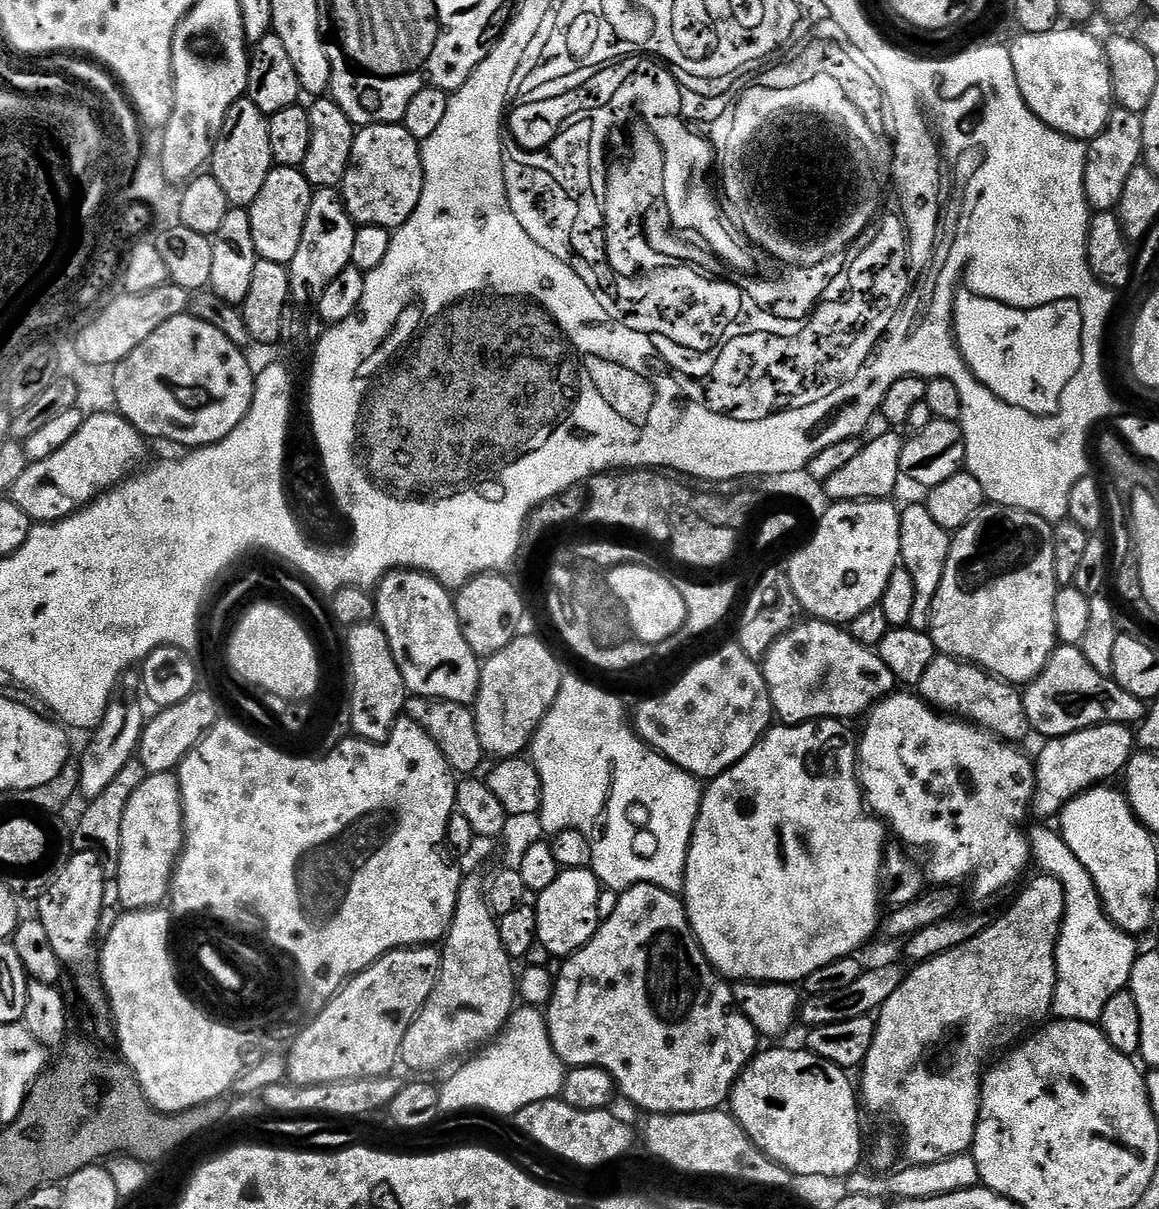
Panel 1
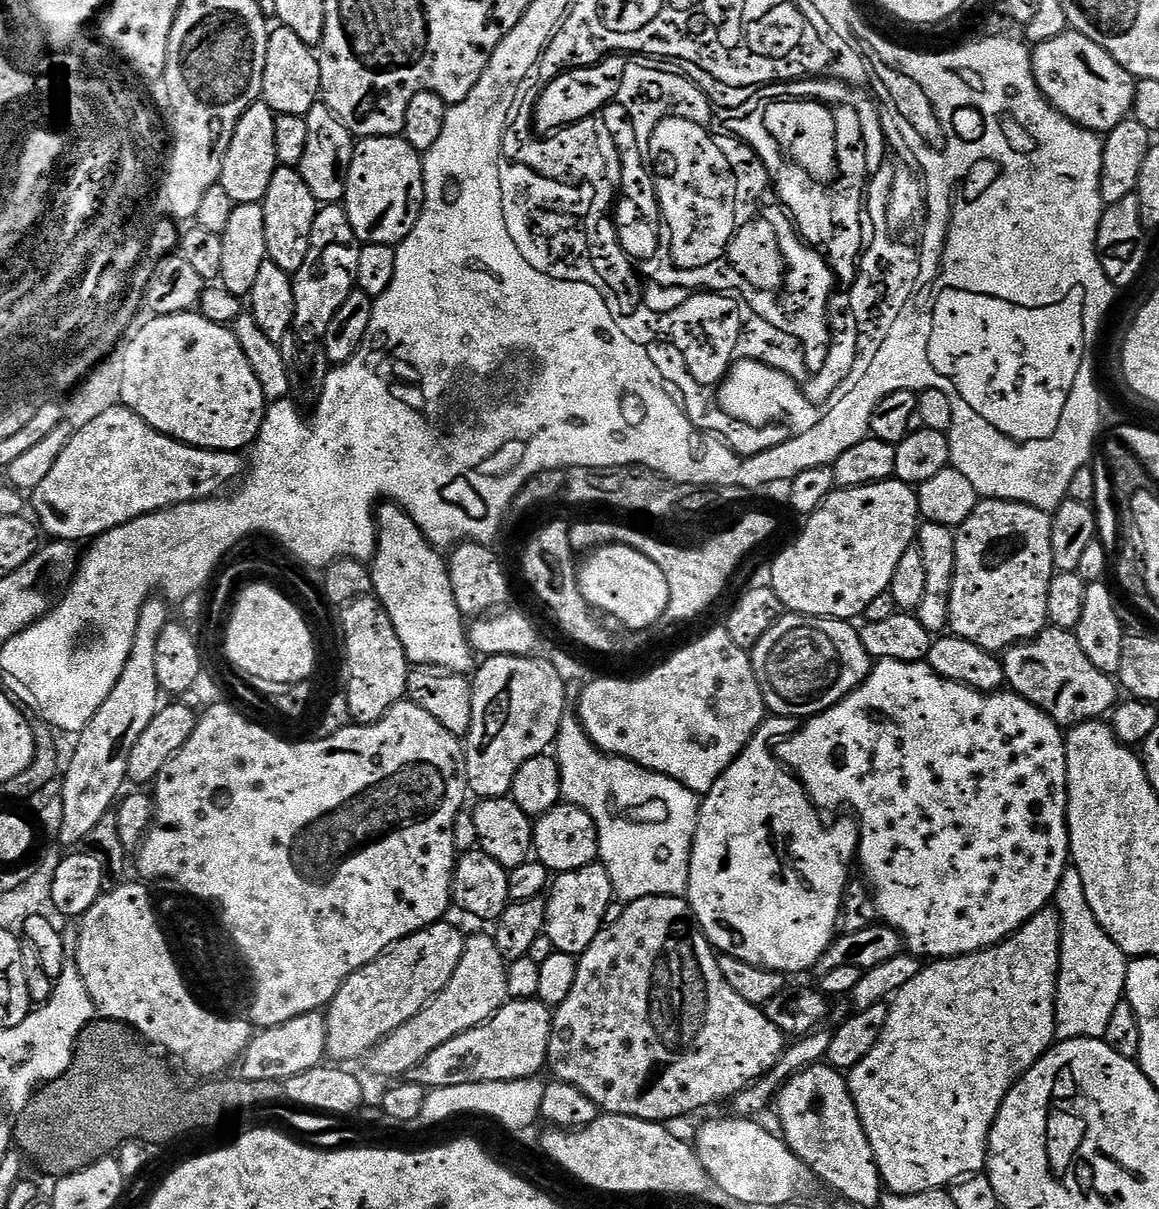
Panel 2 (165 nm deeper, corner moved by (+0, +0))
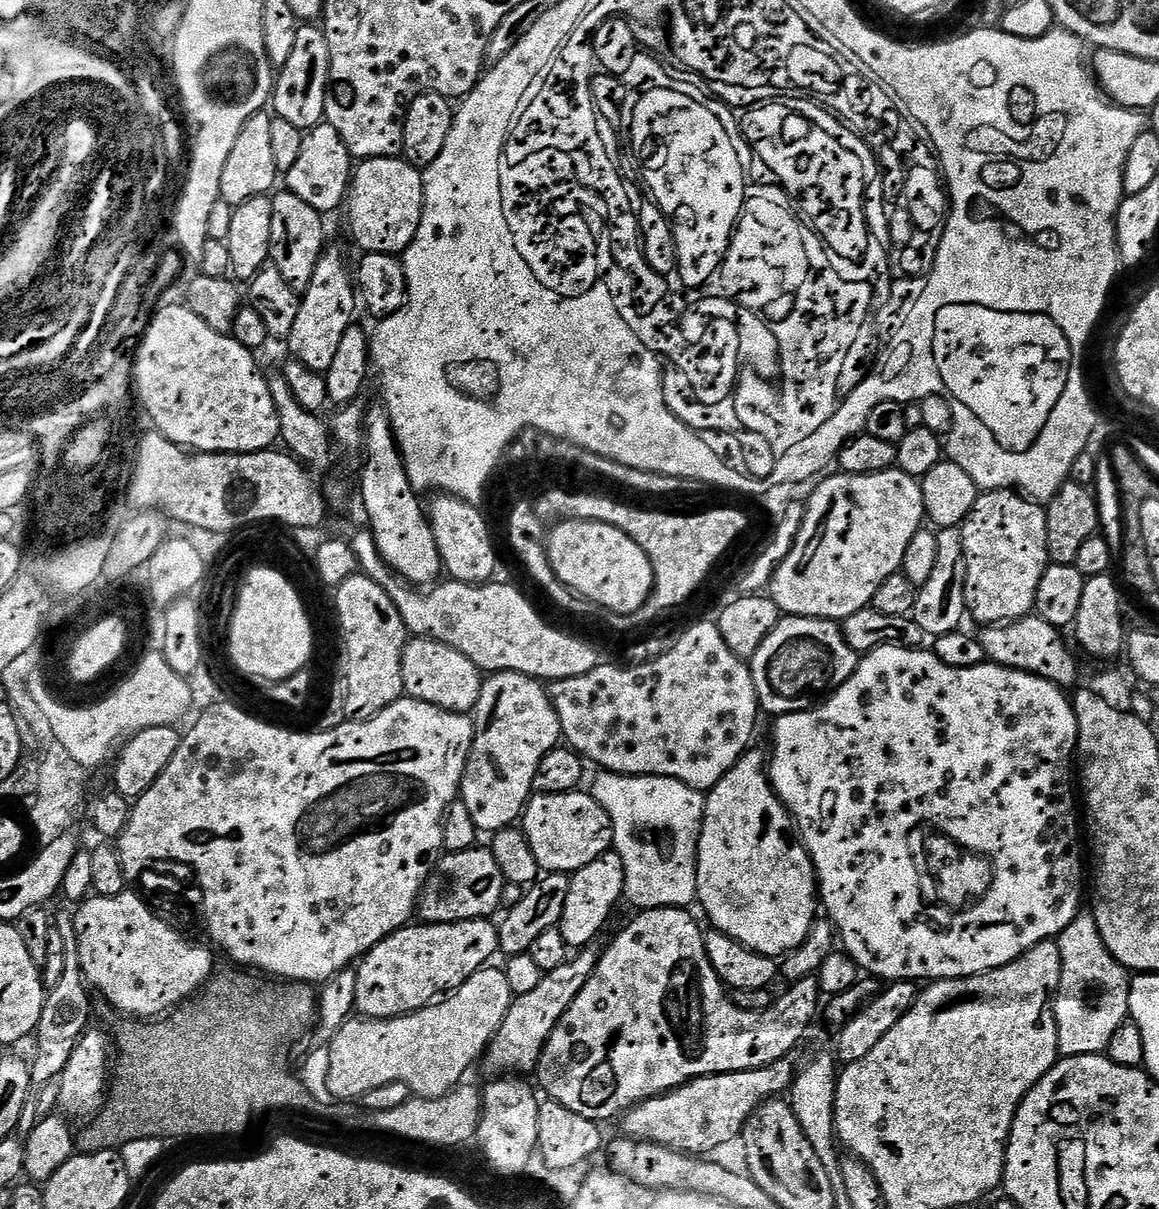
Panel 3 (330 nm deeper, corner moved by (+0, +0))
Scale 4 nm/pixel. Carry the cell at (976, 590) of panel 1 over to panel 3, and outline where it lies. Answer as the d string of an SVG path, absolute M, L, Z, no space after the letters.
M988 490L983 494L977 495L974 506L970 514L960 525L960 537L962 538L962 550L964 551L964 575L962 583L964 586L964 607L977 620L977 625L987 626L989 624L1002 624L1010 620L1021 620L1023 616L1029 615L1036 607L1036 591L1038 582L1042 574L1050 563L1048 559L1048 547L1046 546L1046 511L1039 503L1033 502L1027 496L1016 490Z

